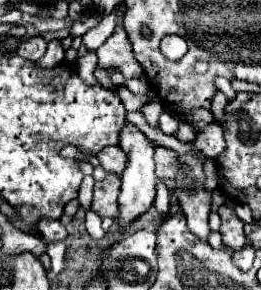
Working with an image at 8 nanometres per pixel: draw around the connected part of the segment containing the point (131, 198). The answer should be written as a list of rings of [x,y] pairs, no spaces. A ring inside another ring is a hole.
[[[130,122],[124,124],[122,134],[120,134],[120,146],[124,148],[124,152],[128,152],[128,168],[124,170],[124,176],[122,176],[122,188],[120,188],[120,196],[118,196],[120,214],[118,214],[116,224],[118,224],[120,232],[126,232],[126,228],[154,204],[156,174],[154,174],[154,158],[152,158],[154,146],[134,124],[130,124]]]

